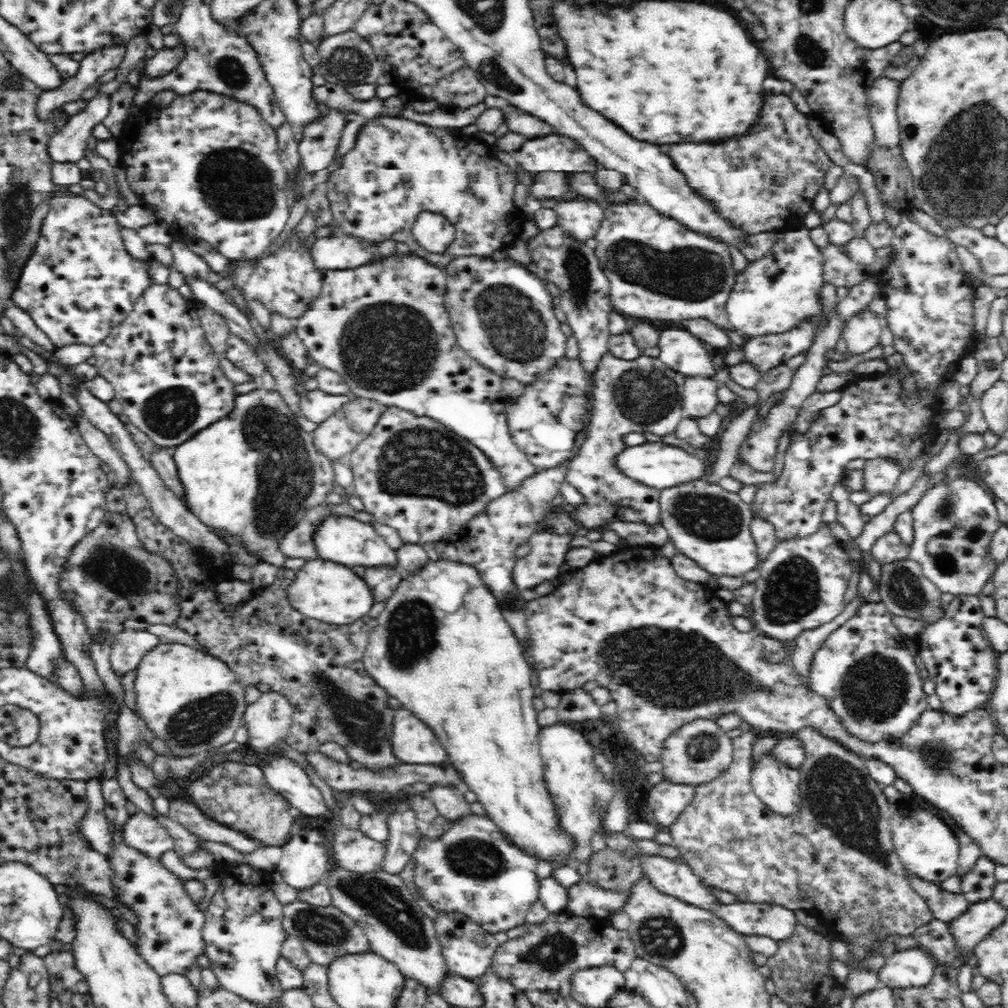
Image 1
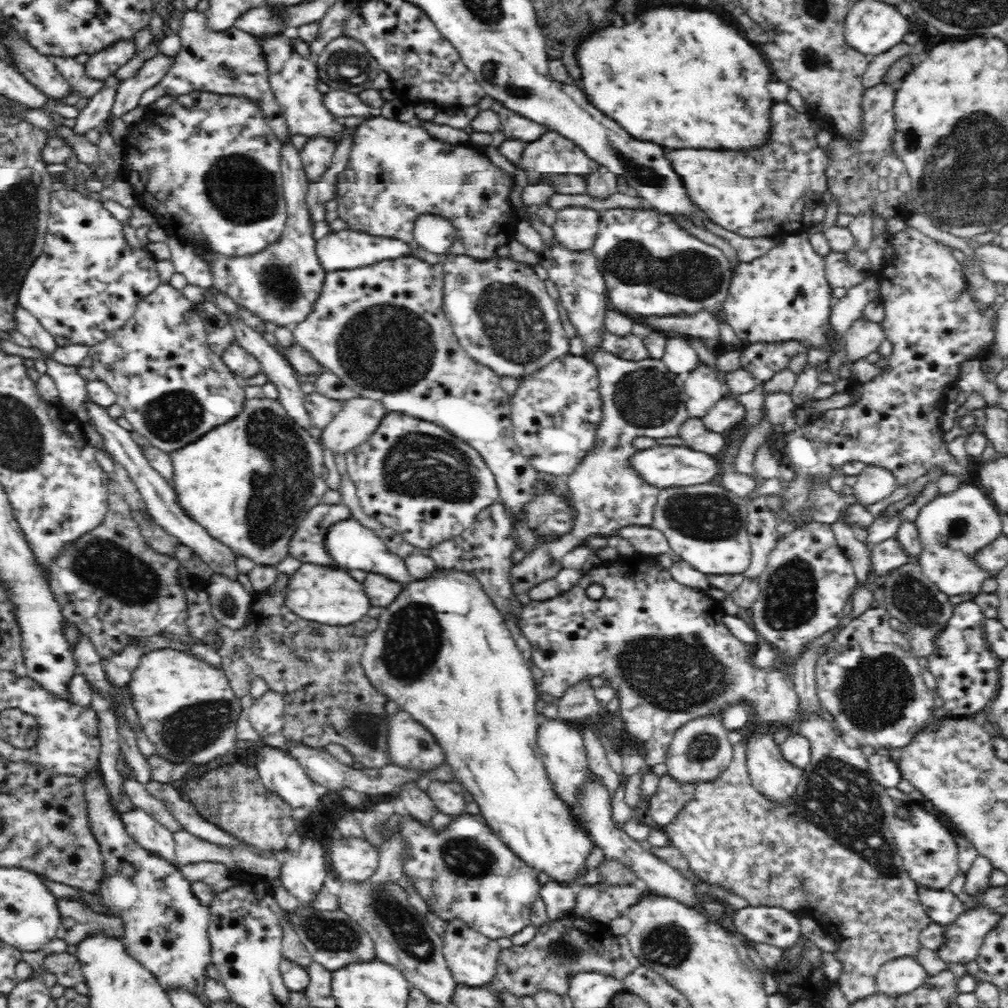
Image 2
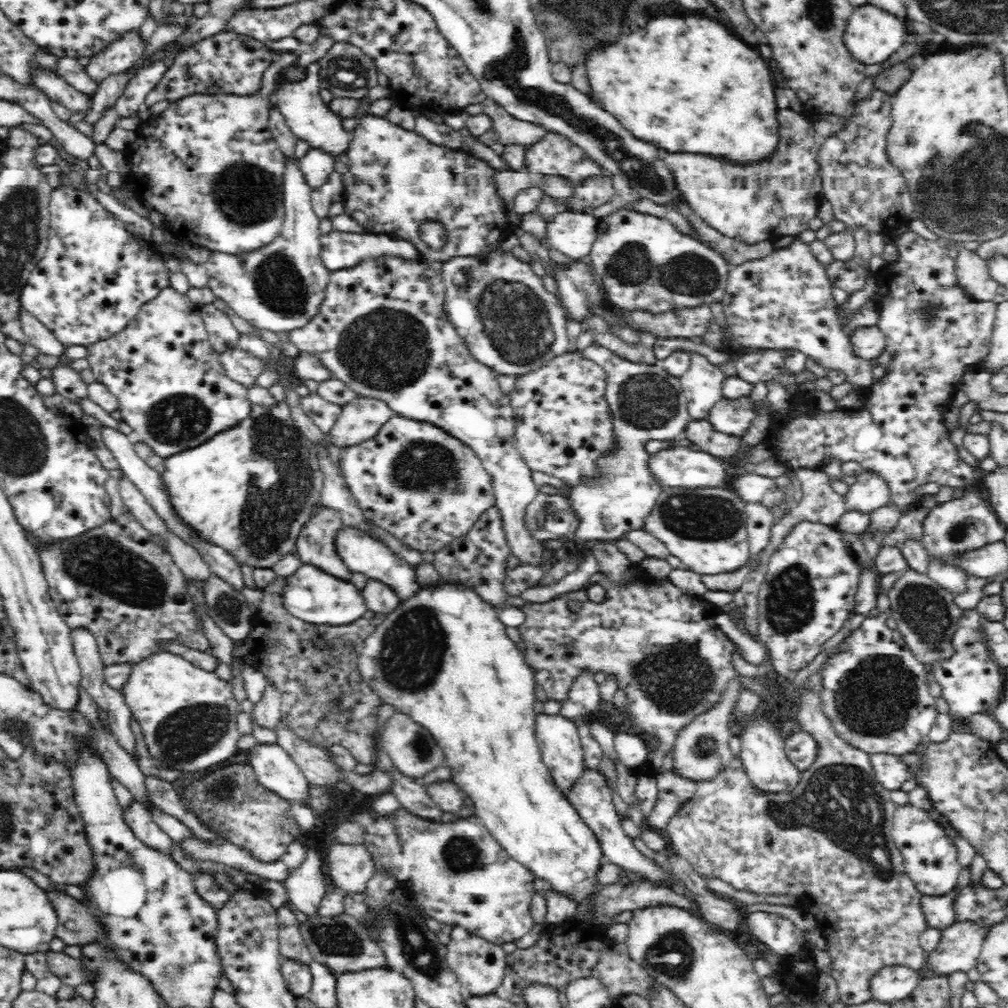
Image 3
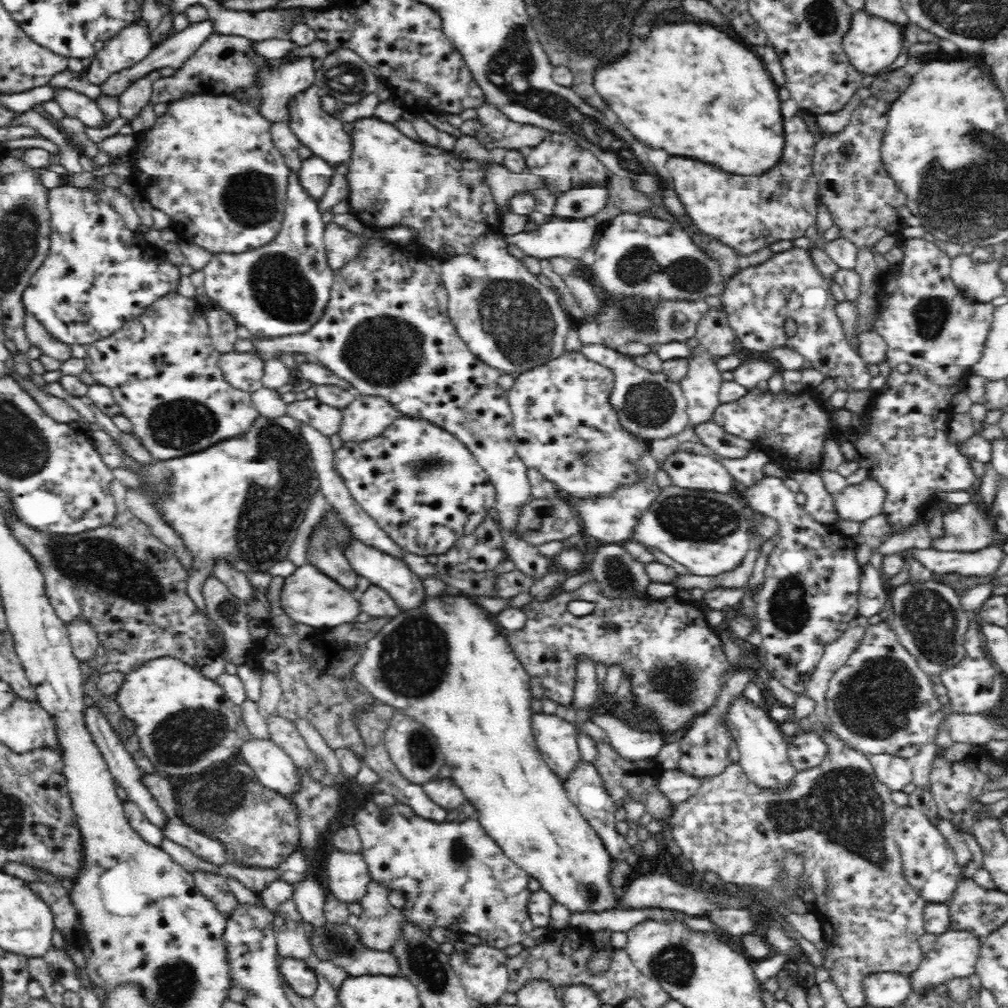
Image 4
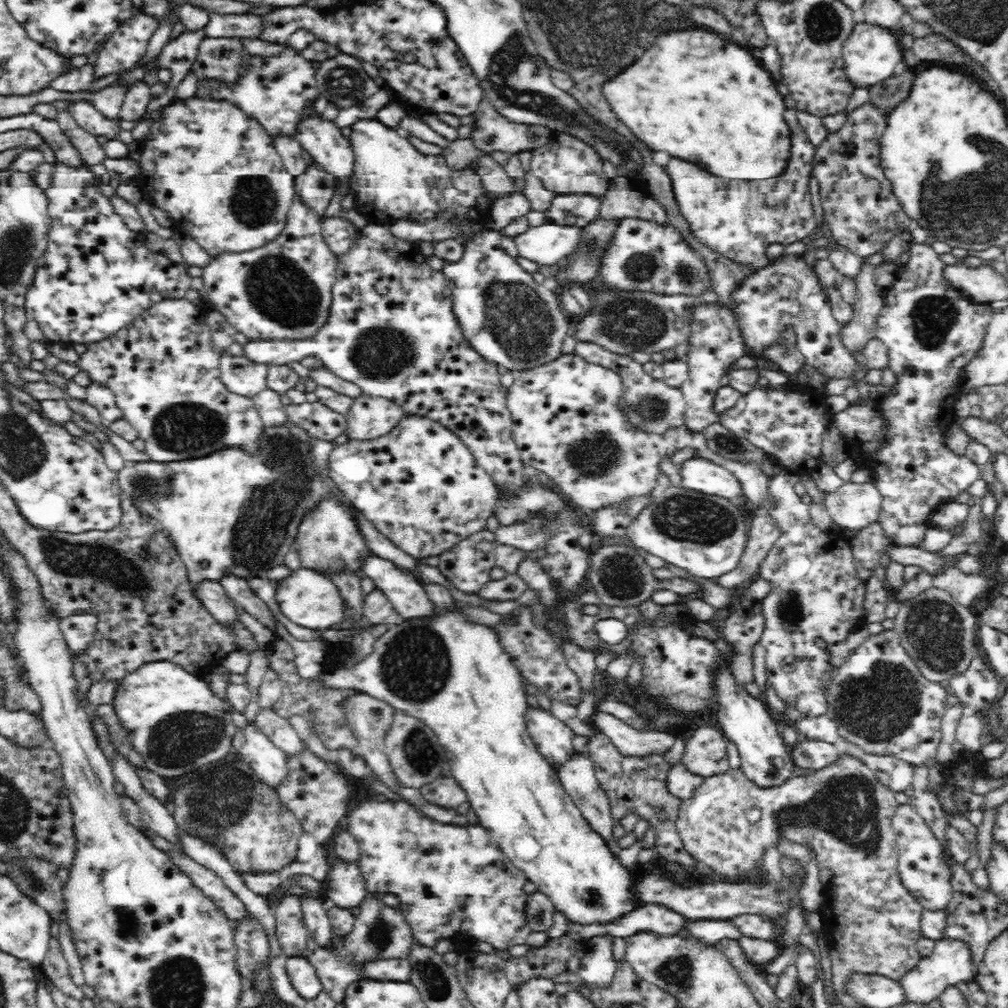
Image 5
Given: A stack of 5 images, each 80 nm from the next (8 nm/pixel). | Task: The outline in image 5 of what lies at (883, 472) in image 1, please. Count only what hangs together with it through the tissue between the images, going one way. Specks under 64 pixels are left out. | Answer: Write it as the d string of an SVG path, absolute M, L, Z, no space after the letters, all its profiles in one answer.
M872 480L863 484L845 481L836 492L826 493L826 508L839 529L858 532L879 518L882 493Z

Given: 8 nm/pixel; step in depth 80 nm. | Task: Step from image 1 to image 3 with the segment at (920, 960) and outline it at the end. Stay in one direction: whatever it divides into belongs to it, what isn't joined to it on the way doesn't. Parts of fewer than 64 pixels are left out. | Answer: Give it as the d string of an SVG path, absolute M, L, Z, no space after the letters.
M886 965L870 980L869 988L872 998L892 1003L910 996L923 978L921 971L910 965Z

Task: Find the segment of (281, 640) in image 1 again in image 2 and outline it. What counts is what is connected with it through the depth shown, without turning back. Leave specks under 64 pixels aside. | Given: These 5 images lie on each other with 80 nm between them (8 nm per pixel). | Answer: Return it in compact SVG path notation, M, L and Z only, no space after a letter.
M131 509L130 514L144 537L146 545L160 555L165 555L178 562L179 585L186 595L188 615L183 624L187 632L198 641L208 646L214 646L218 656L221 658L222 668L230 685L242 698L249 694L251 683L258 678L264 680L269 690L278 692L284 697L286 704L286 724L281 734L295 744L307 746L308 748L322 748L330 743L341 744L353 756L353 760L361 762L366 768L377 769L392 765L388 746L388 724L391 715L386 712L386 695L378 691L365 675L361 666L361 654L366 646L367 636L377 627L377 618L364 616L360 620L347 624L346 626L330 626L316 621L306 620L298 614L291 612L285 602L286 587L290 581L290 574L279 572L276 583L266 591L259 592L250 606L250 612L246 616L245 623L237 629L224 625L214 617L212 613L213 604L208 590L210 578L201 579L191 576L189 570L180 564L181 558L177 556L181 548L181 542L172 537L164 528L150 516L147 511Z

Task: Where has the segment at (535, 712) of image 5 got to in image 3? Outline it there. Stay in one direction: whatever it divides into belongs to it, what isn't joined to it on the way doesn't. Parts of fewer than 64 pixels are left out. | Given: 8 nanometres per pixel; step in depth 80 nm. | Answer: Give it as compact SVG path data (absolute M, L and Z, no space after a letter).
M540 713L537 716L537 739L542 755L543 763L546 765L550 776L556 783L558 790L565 795L569 796L570 790L574 784L578 783L582 774L586 770L584 764L584 752L582 751L582 742L578 736L576 725L567 718L558 715L546 715Z

